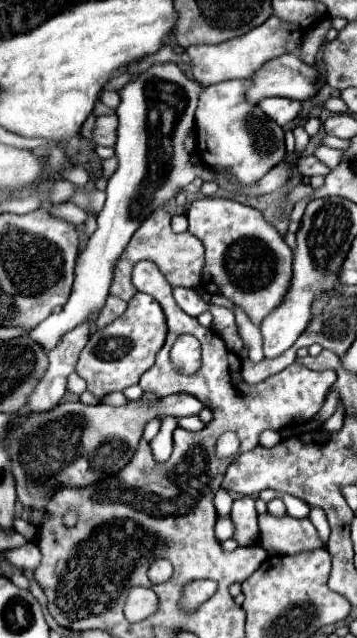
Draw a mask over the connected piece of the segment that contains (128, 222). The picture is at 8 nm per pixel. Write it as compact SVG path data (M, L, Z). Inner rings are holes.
M175 63L151 65L145 73L135 75L135 81L129 81L119 91L121 103L117 107L119 129L115 143L119 165L107 181L107 201L97 215L99 227L77 259L75 283L65 309L59 315L49 315L29 333L33 341L39 341L39 345L47 349L47 353L57 345L63 333L71 331L79 323L91 319L93 313L97 315L103 309L109 295L113 265L149 213L165 207L195 177L213 181L215 173L209 167L193 165L189 161L189 153L185 151L185 139L193 131L193 113L201 91L203 87L197 81L187 79ZM165 107L173 111L173 123L169 123L169 127L161 127L161 119L165 119Z

